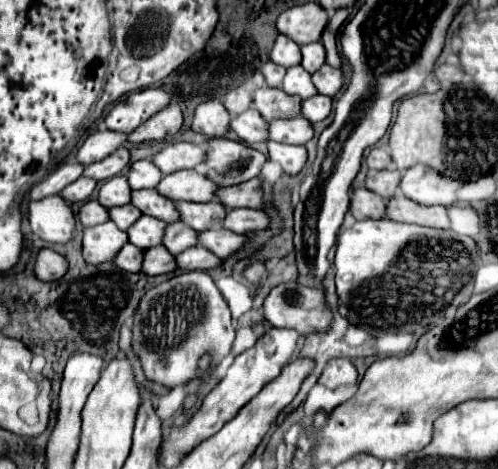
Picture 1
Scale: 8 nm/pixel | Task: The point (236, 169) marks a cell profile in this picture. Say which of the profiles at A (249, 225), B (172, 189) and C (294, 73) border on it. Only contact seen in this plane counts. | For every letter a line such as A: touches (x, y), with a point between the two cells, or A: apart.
A: apart
B: touches (213, 182)
C: apart

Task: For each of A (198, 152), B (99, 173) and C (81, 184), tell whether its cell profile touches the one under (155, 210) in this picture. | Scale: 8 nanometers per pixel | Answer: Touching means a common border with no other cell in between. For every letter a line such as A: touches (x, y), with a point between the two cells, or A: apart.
A: apart
B: apart
C: apart

